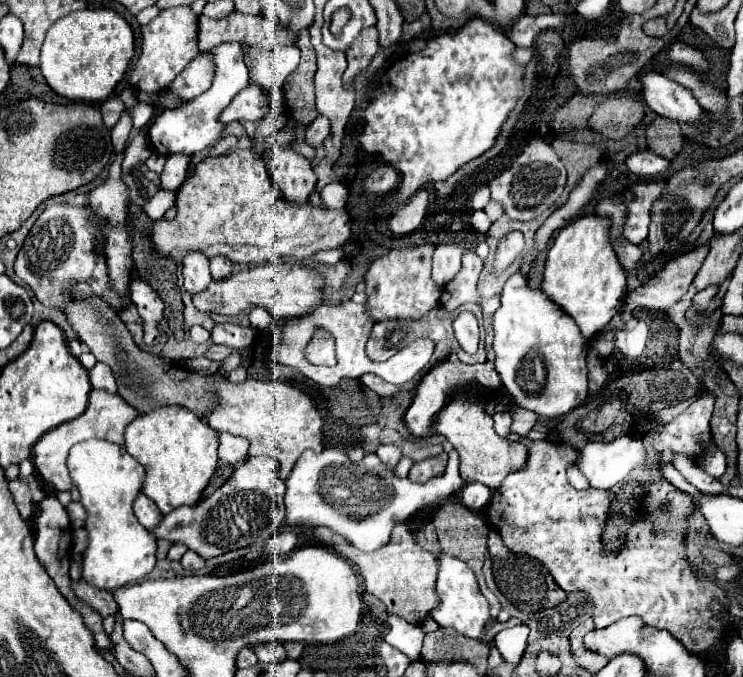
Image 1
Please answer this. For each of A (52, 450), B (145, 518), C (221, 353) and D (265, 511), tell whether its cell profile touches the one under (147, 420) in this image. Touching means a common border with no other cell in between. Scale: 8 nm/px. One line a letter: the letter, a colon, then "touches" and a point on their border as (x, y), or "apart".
A: touches (126, 427)
B: touches (153, 501)
C: apart
D: touches (182, 505)

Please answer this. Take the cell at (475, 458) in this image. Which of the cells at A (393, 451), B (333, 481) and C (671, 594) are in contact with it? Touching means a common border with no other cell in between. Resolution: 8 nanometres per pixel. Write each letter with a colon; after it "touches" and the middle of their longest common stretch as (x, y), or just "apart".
A: apart
B: touches (459, 467)
C: touches (515, 470)

